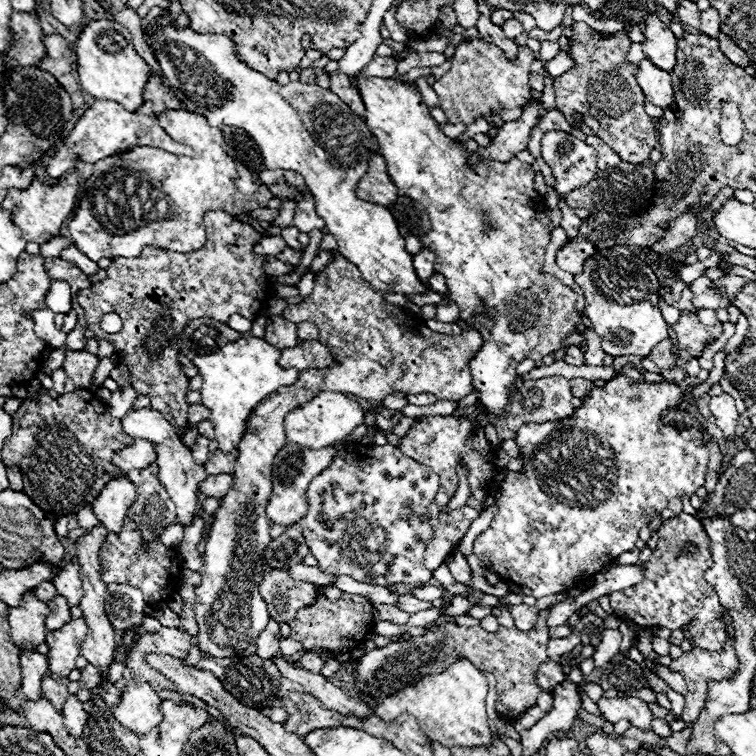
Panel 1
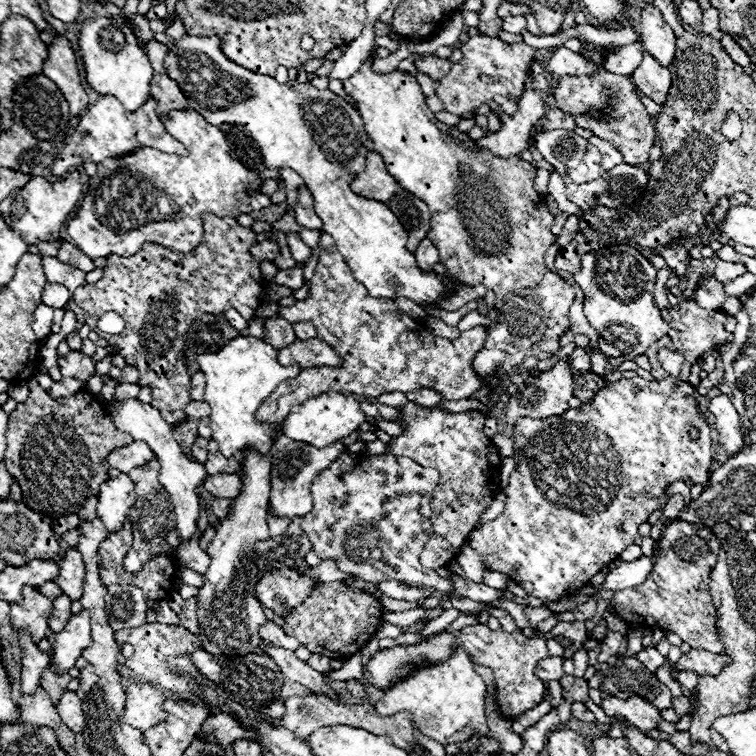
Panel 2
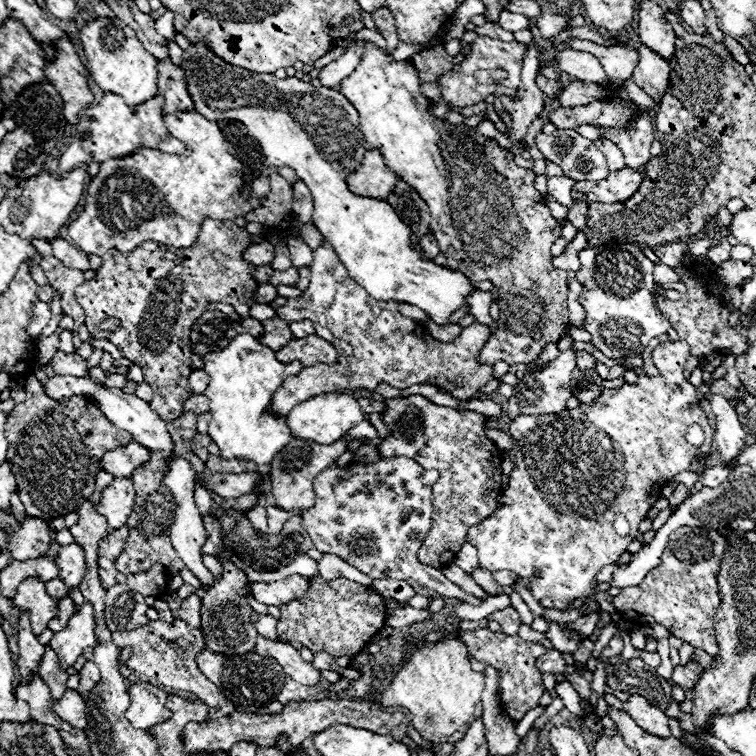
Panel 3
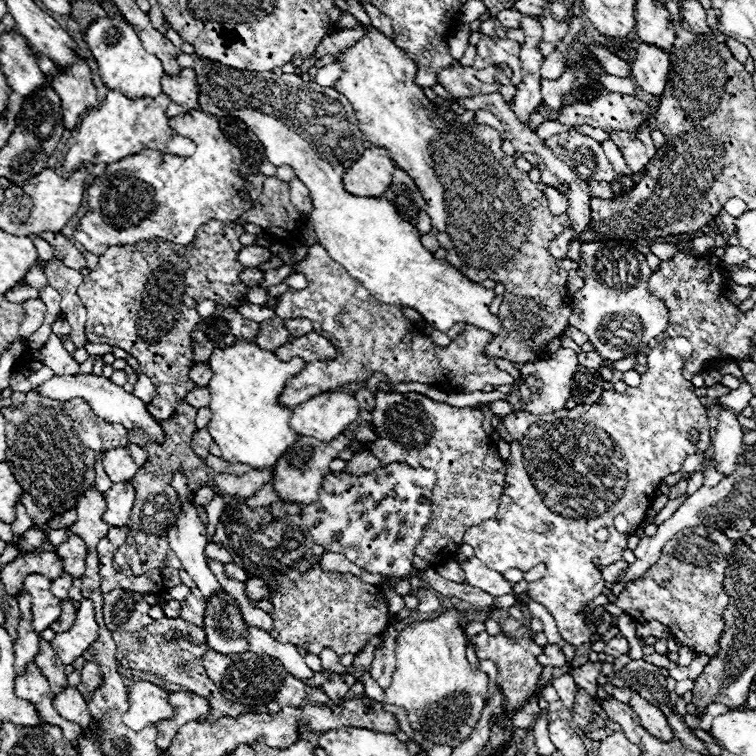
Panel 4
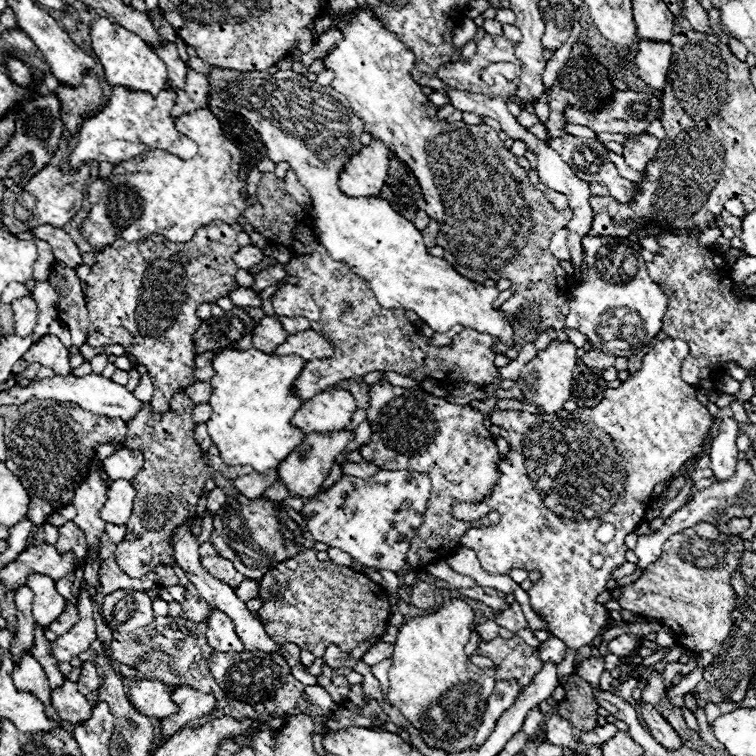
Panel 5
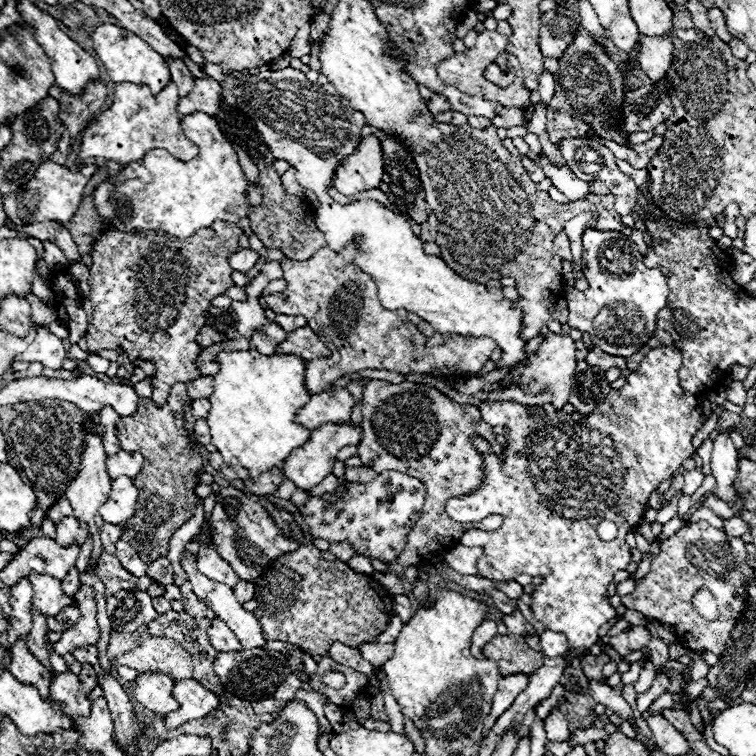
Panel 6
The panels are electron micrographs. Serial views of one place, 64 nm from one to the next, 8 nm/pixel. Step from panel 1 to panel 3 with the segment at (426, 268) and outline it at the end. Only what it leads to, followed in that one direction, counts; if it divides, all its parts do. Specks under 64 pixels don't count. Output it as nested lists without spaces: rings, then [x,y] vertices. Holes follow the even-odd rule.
[[[426,234],[424,238],[420,238],[420,246],[422,246],[422,250],[424,250],[424,254],[426,254],[428,258],[436,258],[436,256],[440,254],[438,242],[436,242],[436,238],[434,238],[432,234]]]

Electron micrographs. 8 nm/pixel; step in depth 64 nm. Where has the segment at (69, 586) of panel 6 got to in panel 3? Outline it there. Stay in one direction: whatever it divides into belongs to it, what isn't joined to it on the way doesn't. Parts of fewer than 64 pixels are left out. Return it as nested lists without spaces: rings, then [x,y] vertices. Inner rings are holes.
[[[56,578],[56,580],[48,582],[48,584],[46,584],[46,590],[48,590],[48,594],[50,594],[50,596],[54,596],[54,598],[68,596],[68,588],[64,586],[64,582],[62,582],[60,578]]]

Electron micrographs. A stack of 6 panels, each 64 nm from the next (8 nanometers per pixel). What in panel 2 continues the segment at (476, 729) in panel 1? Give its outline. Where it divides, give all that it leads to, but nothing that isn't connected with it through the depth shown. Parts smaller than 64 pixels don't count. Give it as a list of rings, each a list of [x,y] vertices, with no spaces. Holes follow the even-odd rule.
[[[454,646],[450,658],[432,668],[418,668],[404,680],[396,682],[388,692],[384,692],[382,702],[384,706],[376,706],[380,714],[396,714],[396,712],[410,712],[414,716],[414,726],[428,738],[446,744],[460,744],[466,740],[474,730],[480,736],[488,734],[486,712],[484,712],[484,692],[486,684],[480,674],[474,672],[470,656]],[[424,720],[424,722],[418,722]],[[456,734],[456,738],[452,738]]]

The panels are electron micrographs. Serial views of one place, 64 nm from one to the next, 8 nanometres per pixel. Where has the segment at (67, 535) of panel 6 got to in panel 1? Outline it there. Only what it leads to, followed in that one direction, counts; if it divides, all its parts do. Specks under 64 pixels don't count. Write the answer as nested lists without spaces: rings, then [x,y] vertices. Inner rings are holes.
[[[72,558],[70,562],[66,562],[60,572],[56,574],[56,578],[52,578],[52,584],[56,586],[56,590],[66,596],[70,606],[80,604],[82,598],[82,580],[80,580],[80,564],[76,558]]]

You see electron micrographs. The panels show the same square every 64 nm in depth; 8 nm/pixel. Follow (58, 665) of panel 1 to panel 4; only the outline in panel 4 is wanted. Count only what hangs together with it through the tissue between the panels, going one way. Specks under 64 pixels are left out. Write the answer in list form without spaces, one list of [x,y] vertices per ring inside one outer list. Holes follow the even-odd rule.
[[[82,598],[78,604],[78,616],[72,630],[68,630],[68,634],[56,634],[56,638],[50,644],[66,666],[72,664],[74,658],[82,656],[96,642],[96,638],[98,624],[94,620],[94,606],[88,598]]]

